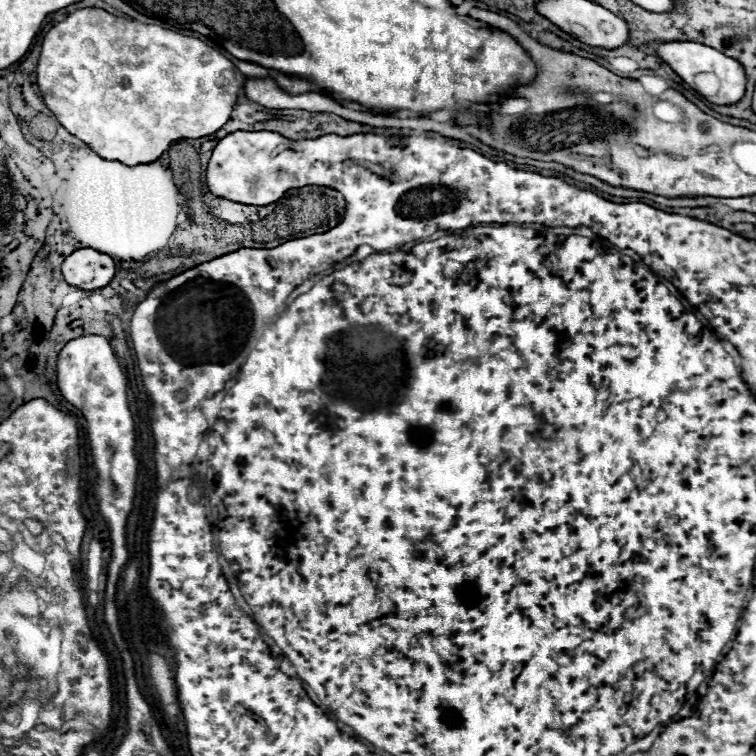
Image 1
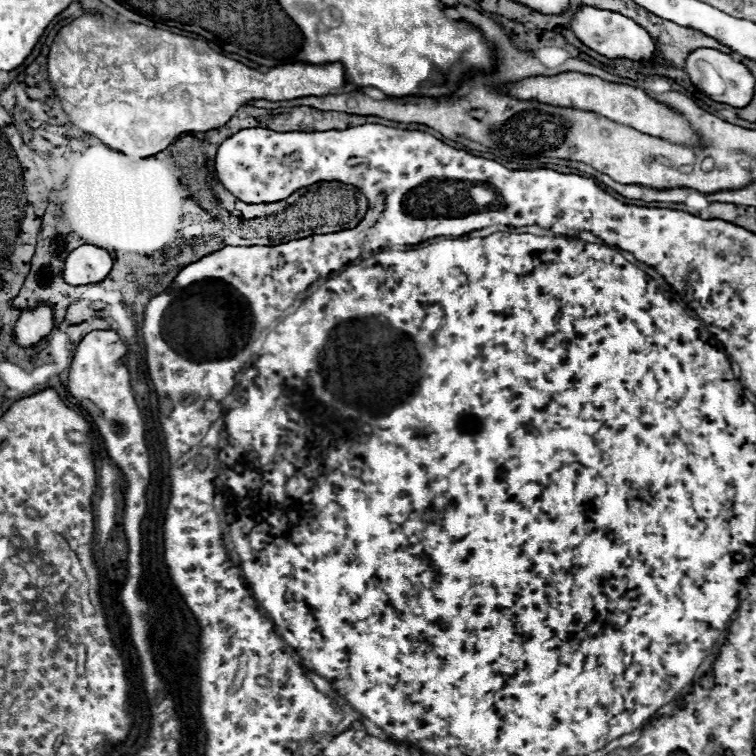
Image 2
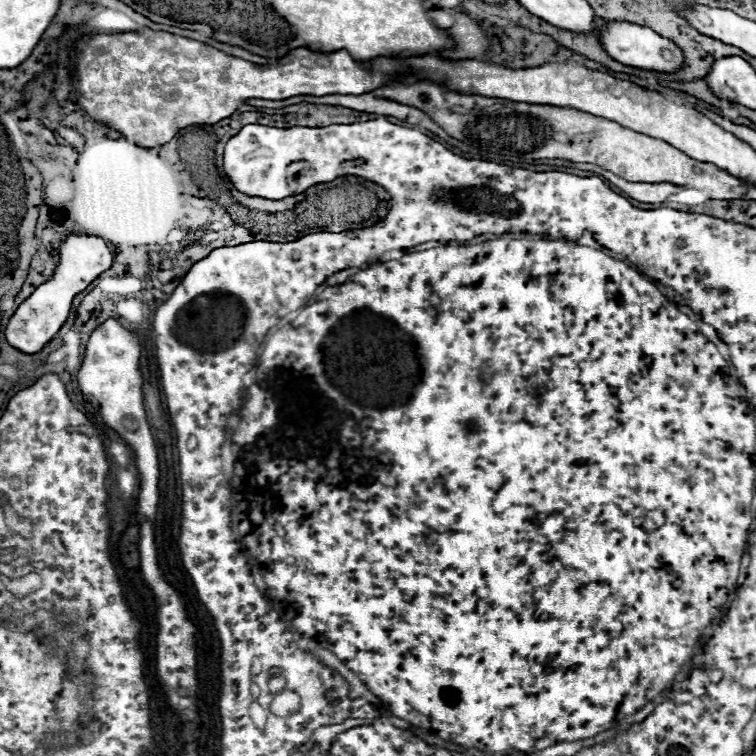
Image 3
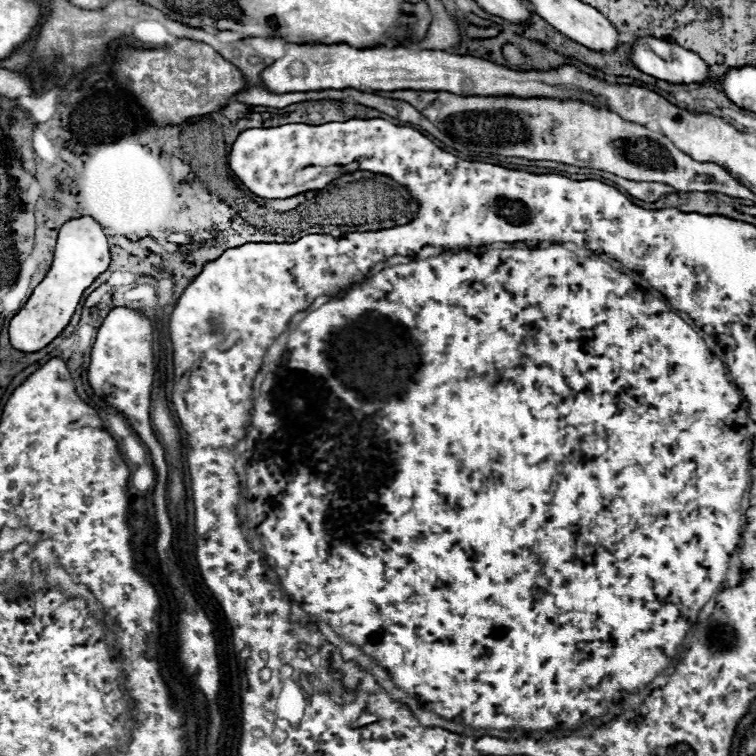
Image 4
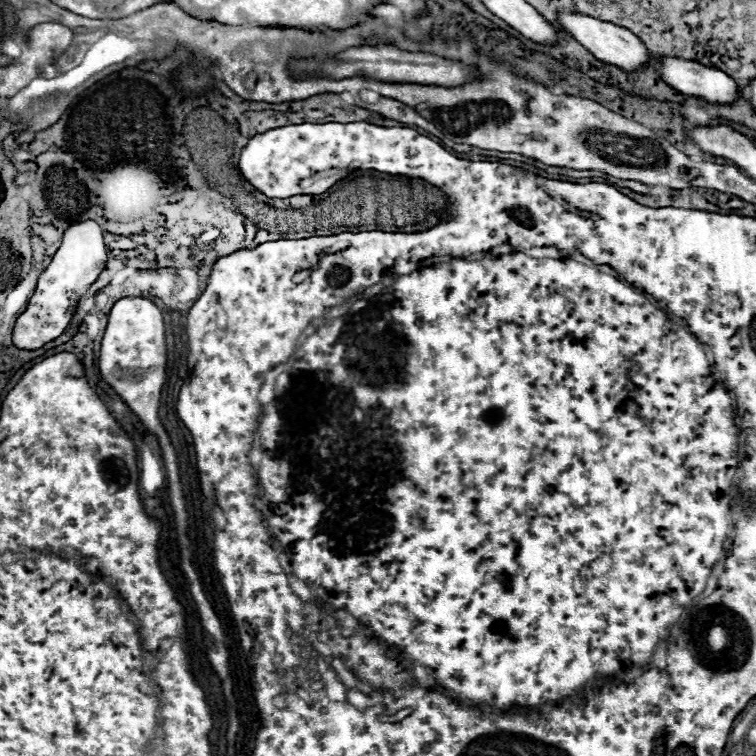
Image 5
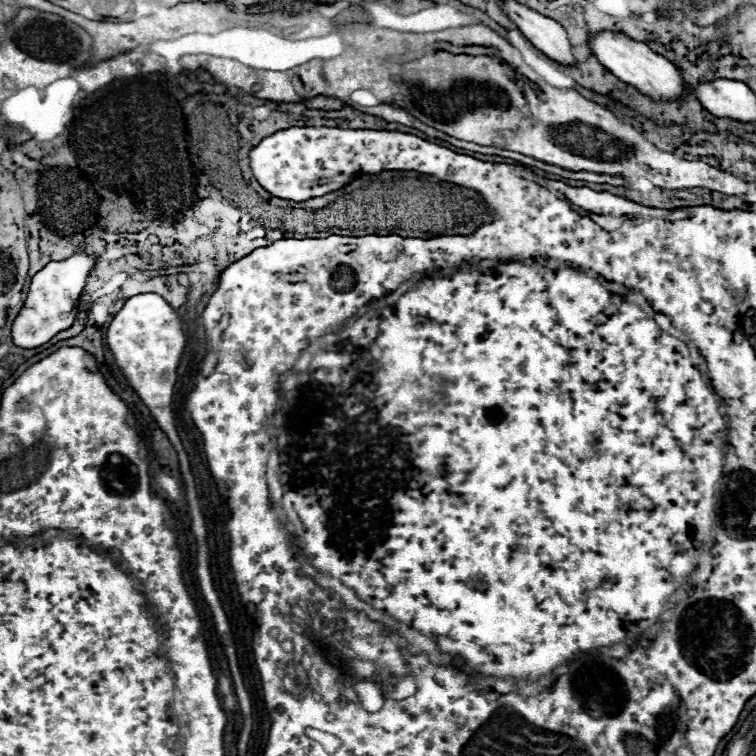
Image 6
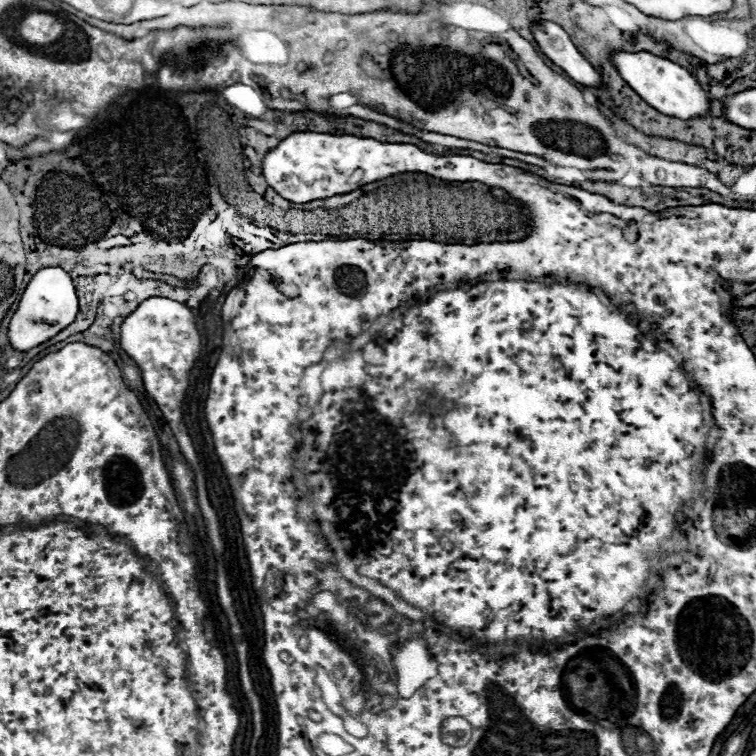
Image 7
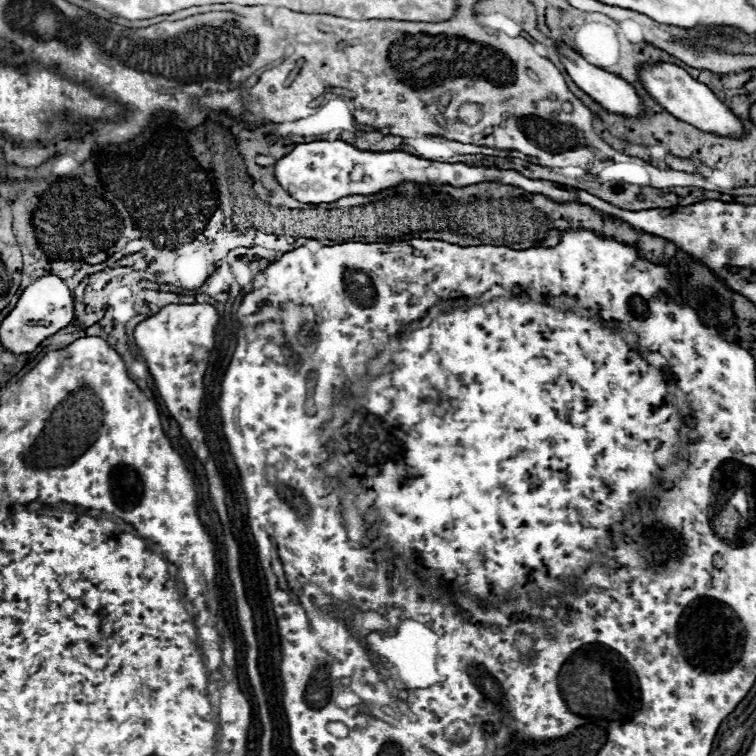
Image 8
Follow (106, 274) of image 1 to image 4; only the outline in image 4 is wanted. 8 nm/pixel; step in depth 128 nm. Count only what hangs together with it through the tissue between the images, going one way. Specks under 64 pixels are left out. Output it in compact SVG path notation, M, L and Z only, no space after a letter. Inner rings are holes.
M90 216L68 220L60 228L54 262L46 278L36 286L26 306L10 320L10 344L22 352L38 352L58 338L74 316L84 290L108 268L108 264L110 252L100 224Z

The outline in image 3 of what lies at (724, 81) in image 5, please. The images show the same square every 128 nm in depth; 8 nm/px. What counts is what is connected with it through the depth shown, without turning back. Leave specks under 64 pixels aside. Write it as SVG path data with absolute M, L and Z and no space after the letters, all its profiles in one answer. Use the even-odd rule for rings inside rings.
M610 22L598 30L598 36L600 36L600 42L606 48L606 52L610 56L614 56L614 60L618 60L626 66L654 70L654 72L668 72L668 74L678 72L686 66L684 52L674 42L658 36L654 30L650 30L646 26L638 26L638 24L630 24L630 22Z

